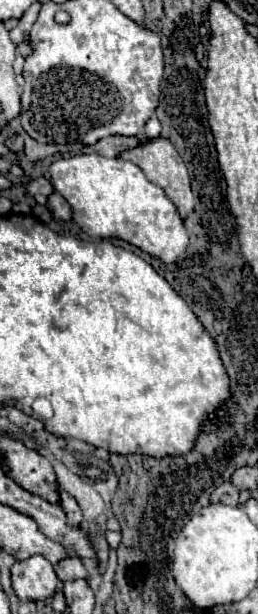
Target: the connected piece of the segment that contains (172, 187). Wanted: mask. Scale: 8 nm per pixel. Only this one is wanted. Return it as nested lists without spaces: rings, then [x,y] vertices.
[[[163,137],[151,139],[151,141],[147,141],[147,145],[139,145],[139,147],[135,147],[135,149],[123,151],[121,157],[127,159],[127,161],[131,161],[131,163],[135,163],[135,165],[139,165],[139,167],[143,169],[145,177],[147,177],[151,183],[163,187],[165,195],[167,195],[167,197],[171,199],[171,203],[177,207],[177,213],[179,213],[181,219],[187,219],[187,217],[189,217],[189,213],[191,213],[193,207],[195,207],[195,203],[193,203],[193,193],[191,193],[191,179],[189,179],[189,173],[187,173],[187,167],[185,167],[185,163],[183,163],[181,155],[175,151],[175,147],[171,145],[171,141],[167,141],[167,139],[163,139]]]

